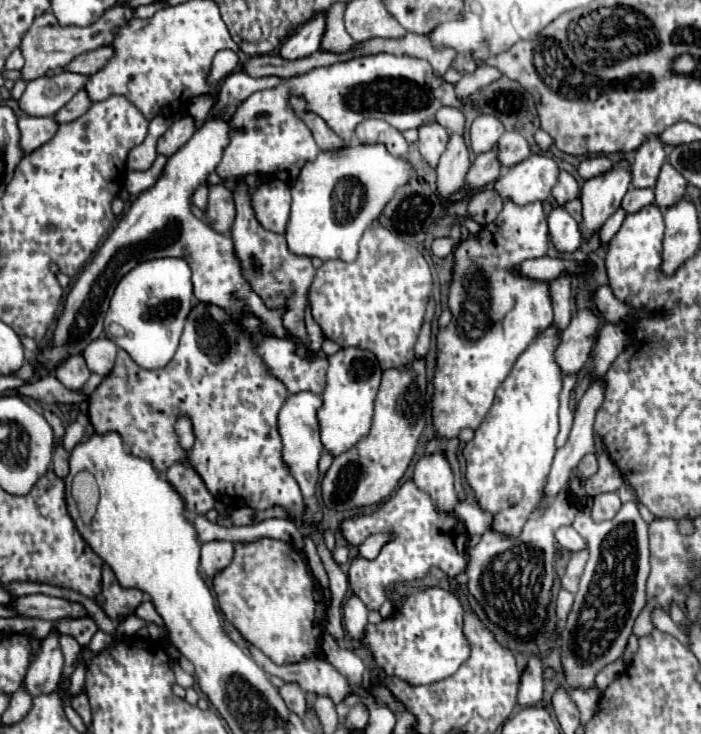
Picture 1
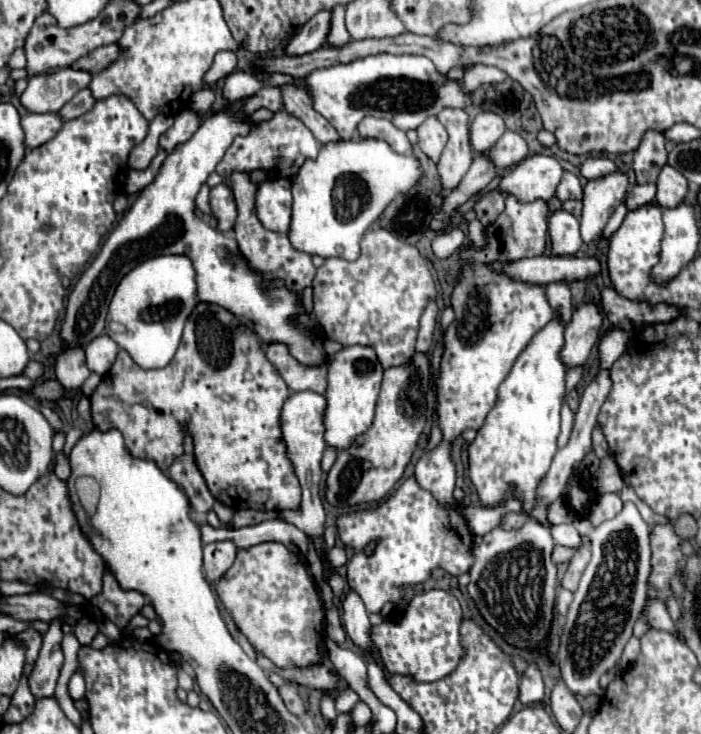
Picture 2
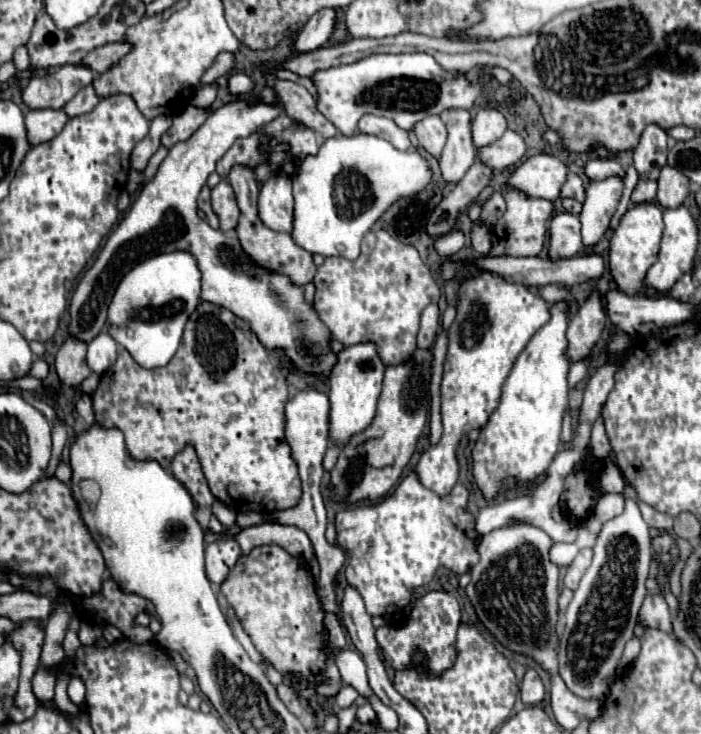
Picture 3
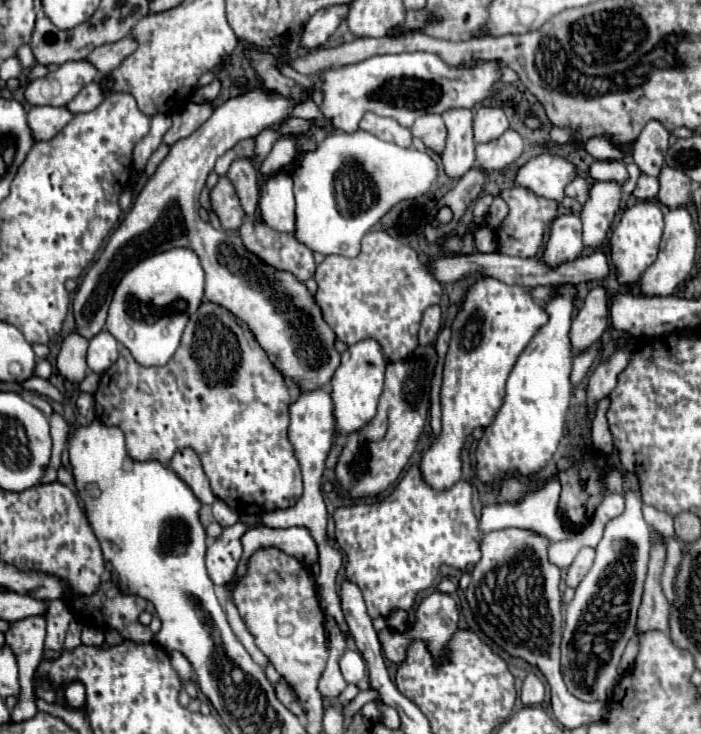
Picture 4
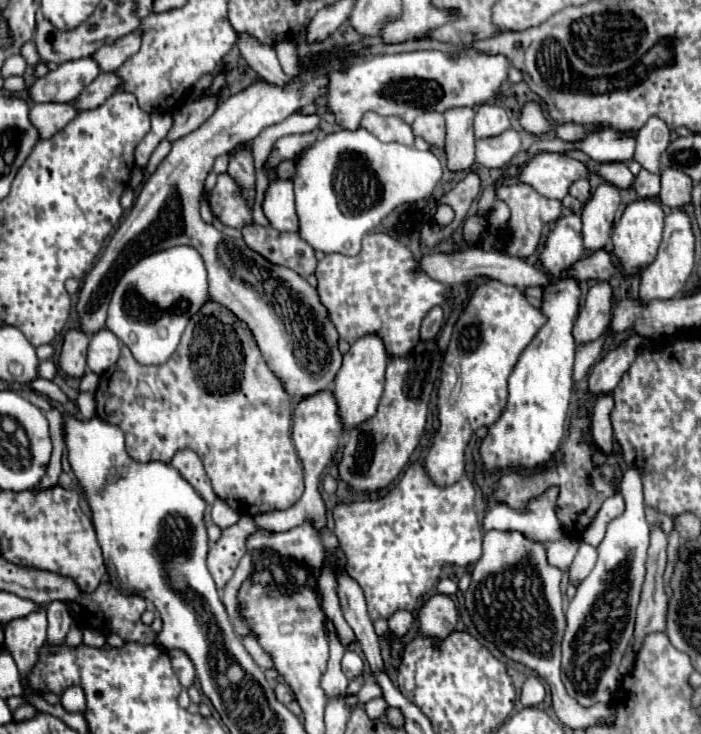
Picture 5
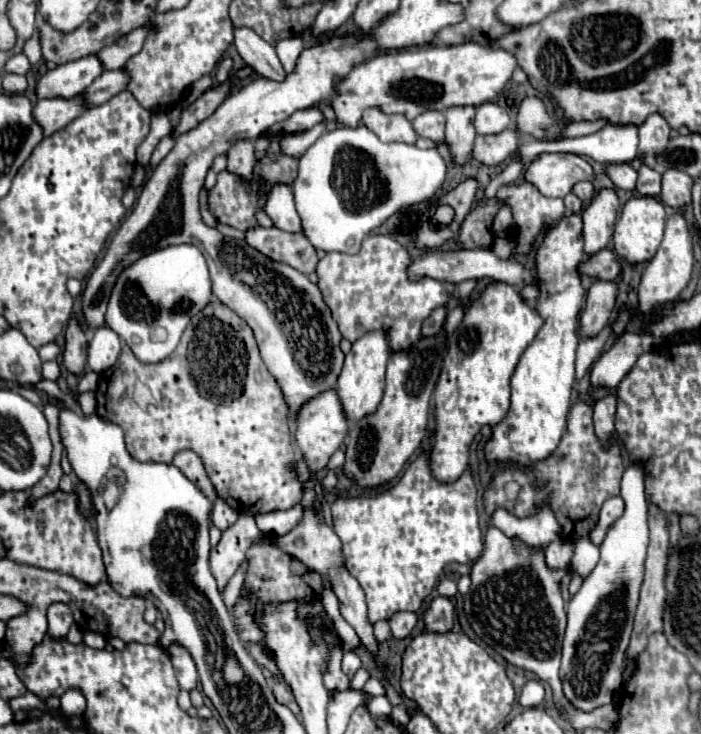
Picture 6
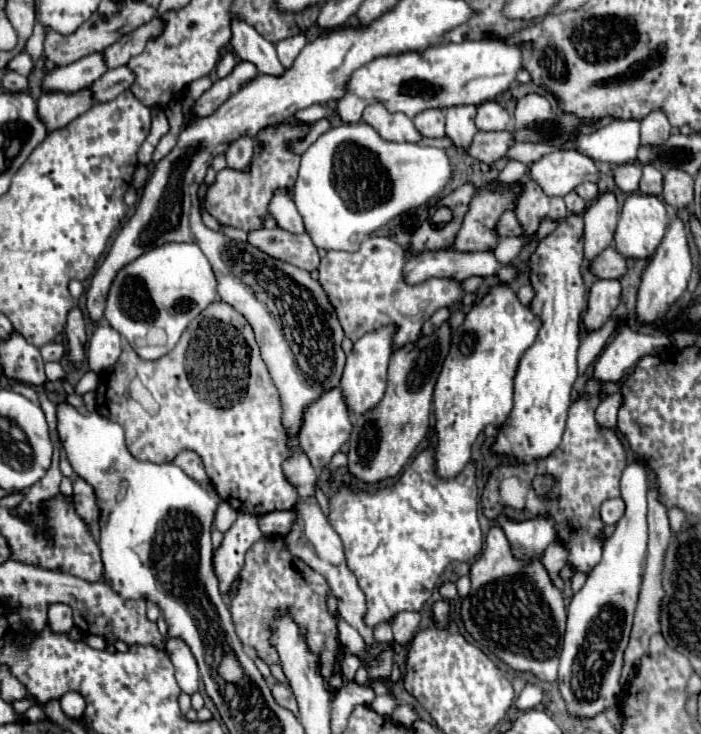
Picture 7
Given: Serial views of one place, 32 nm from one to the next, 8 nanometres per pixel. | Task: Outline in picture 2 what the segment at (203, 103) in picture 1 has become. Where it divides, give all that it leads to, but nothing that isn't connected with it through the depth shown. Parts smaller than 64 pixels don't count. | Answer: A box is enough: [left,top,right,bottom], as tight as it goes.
[190,88,216,112]

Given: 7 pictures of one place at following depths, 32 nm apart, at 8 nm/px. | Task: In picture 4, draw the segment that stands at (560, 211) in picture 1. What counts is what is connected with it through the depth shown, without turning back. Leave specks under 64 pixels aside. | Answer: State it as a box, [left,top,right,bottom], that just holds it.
[542,214,584,268]

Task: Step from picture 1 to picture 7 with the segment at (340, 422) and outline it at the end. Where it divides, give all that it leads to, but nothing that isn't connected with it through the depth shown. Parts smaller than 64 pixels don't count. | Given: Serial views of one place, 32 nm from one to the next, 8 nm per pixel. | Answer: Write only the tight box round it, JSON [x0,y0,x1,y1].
[342,324,396,414]

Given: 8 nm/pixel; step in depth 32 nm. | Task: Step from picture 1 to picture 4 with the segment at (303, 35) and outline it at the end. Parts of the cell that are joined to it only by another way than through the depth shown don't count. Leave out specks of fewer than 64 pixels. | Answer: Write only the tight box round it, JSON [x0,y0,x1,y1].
[302,4,350,48]

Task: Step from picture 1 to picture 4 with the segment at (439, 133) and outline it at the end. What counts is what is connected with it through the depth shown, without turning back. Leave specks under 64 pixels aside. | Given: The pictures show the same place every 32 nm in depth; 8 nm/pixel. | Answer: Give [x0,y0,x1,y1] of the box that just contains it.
[412,114,446,152]

